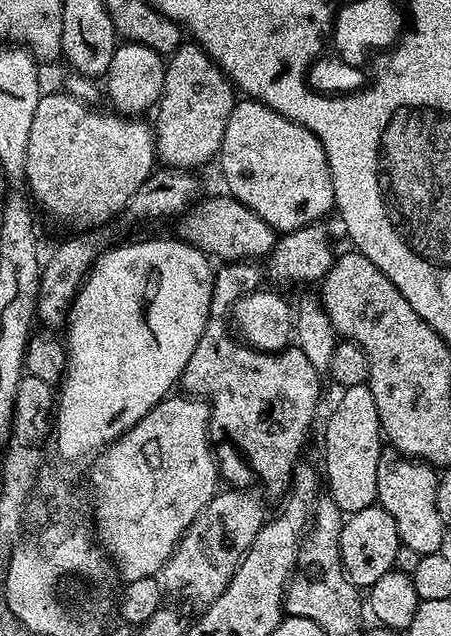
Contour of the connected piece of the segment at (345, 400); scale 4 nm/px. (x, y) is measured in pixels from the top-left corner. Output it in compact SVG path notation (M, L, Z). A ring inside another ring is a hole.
M368 384L351 386L344 389L340 395L333 413L329 416L329 421L325 424L325 472L323 468L323 474L327 479L327 488L329 484L328 493L331 498L340 506L342 513L352 514L377 504L377 471L383 451L383 433L379 422L379 410L375 406L375 394Z

